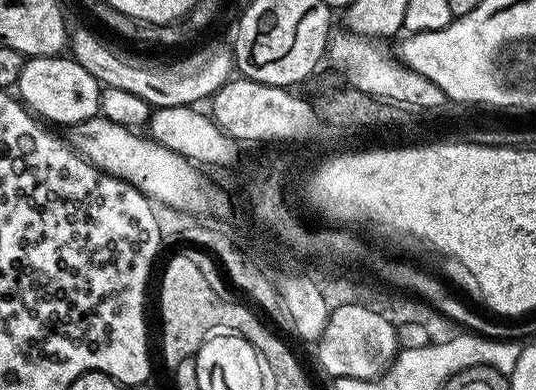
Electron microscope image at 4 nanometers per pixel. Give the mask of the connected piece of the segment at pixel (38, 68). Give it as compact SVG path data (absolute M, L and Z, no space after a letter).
M70 55L26 58L21 67L21 75L19 76L17 86L18 100L22 102L36 118L42 119L47 123L52 123L51 121L53 121L55 124L60 125L60 127L85 123L89 119L100 116L100 92L101 86L99 81L93 79L93 75L89 75L89 71L85 71L85 67L81 67L81 63L77 63L75 58Z

